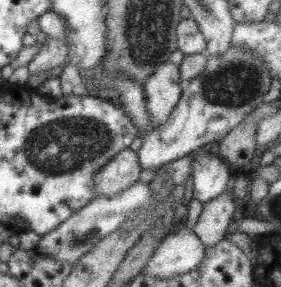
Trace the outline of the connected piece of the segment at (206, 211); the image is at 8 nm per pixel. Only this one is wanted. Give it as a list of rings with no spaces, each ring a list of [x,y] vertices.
[[[226,188],[217,198],[202,203],[200,215],[190,229],[203,246],[213,246],[224,239],[227,225],[233,218],[233,202],[232,191]]]

